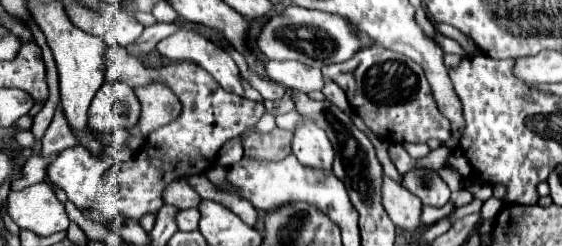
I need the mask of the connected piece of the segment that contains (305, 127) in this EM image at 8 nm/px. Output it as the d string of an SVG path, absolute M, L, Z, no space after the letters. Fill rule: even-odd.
M303 116L301 122L295 126L291 148L303 166L331 170L335 156L333 146L325 130L321 130L315 122L309 122L309 118Z

